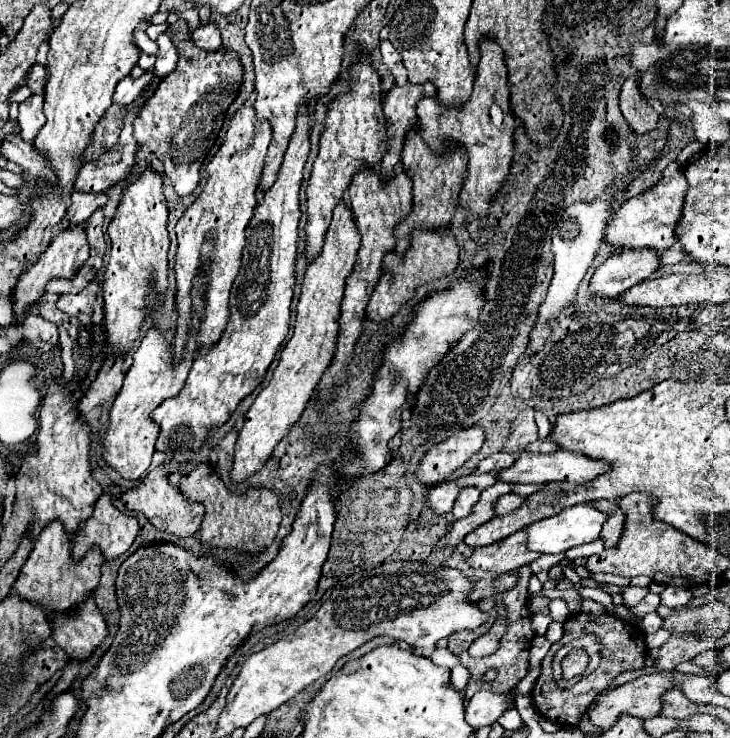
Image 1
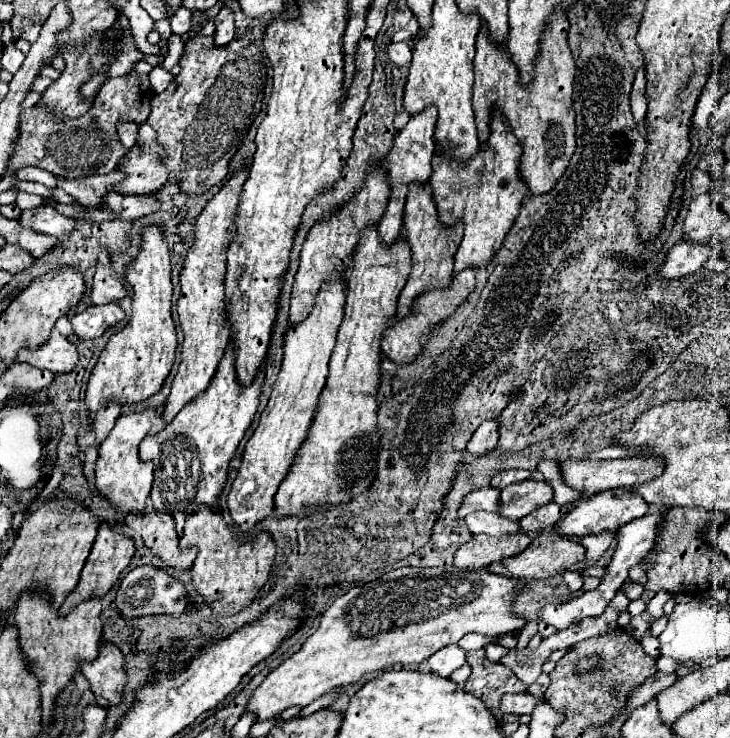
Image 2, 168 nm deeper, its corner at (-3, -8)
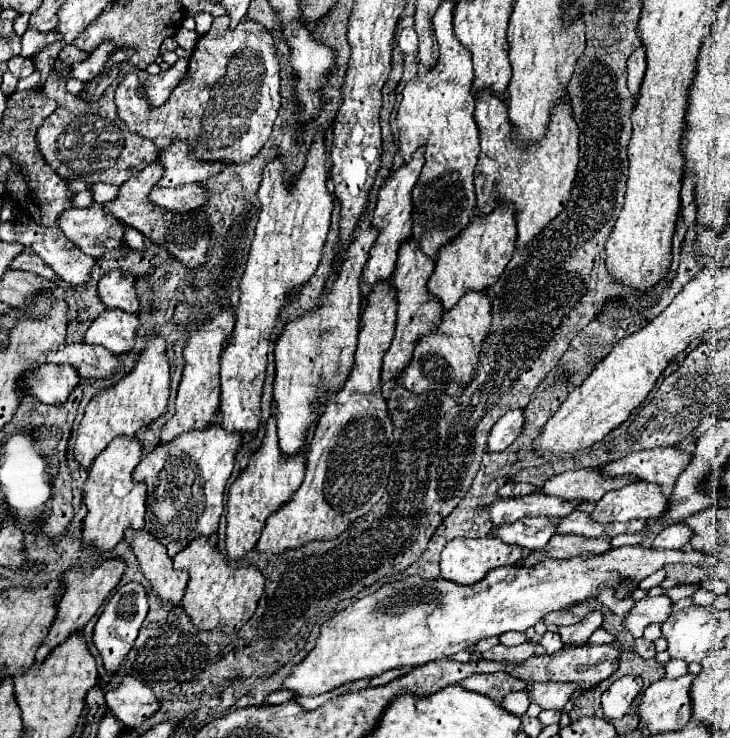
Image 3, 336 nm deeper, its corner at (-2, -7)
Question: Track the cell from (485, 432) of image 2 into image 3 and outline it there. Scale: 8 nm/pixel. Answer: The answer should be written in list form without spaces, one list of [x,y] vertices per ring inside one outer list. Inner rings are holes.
[[[510,410],[494,424],[494,430],[490,432],[490,438],[488,438],[488,452],[506,450],[522,434],[522,428],[526,422],[522,412],[524,410]]]

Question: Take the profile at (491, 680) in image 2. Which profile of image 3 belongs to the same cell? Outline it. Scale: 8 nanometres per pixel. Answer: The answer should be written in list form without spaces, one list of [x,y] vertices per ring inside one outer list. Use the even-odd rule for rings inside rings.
[[[496,672],[496,674],[476,674],[476,676],[470,676],[470,678],[462,680],[460,686],[464,690],[484,694],[494,704],[500,704],[506,694],[516,692],[516,690],[524,690],[526,682],[510,678],[510,674],[506,674],[506,672]]]

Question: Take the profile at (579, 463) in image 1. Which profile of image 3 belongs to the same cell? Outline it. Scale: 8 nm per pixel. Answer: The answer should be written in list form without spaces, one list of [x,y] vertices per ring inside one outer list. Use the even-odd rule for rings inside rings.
[[[666,446],[666,448],[652,448],[652,450],[628,454],[622,460],[602,466],[602,472],[610,476],[632,474],[638,476],[640,480],[670,488],[684,472],[684,468],[690,464],[690,460],[692,460],[690,452],[682,452],[676,446]]]

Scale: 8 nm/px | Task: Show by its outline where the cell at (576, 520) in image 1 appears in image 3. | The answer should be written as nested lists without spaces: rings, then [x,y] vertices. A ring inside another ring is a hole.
[[[634,482],[620,490],[612,490],[604,498],[596,502],[596,510],[592,518],[596,522],[628,522],[632,518],[638,520],[654,520],[660,518],[668,510],[668,498],[664,496],[658,484],[650,482]]]

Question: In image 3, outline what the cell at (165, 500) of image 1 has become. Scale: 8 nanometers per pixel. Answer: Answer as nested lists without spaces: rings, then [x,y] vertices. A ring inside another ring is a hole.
[[[126,530],[124,538],[132,548],[142,574],[150,580],[158,600],[168,606],[178,606],[184,596],[188,574],[184,570],[172,568],[172,560],[168,558],[166,548],[158,544],[150,532]]]

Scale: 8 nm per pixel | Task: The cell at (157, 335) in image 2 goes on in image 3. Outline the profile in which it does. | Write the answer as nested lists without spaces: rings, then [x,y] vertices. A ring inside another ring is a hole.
[[[148,338],[148,346],[144,354],[138,356],[136,368],[124,376],[116,386],[102,390],[96,398],[90,400],[86,406],[84,418],[80,422],[78,438],[74,444],[74,458],[76,462],[88,470],[94,458],[116,438],[116,436],[130,436],[136,438],[140,430],[150,426],[154,420],[168,412],[168,398],[170,398],[170,370],[166,362],[164,342],[162,338]]]

